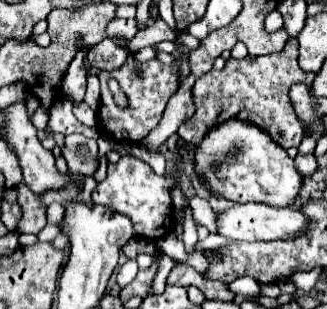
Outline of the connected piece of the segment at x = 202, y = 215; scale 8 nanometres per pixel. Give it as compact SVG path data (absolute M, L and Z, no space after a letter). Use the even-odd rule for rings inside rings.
M193 197L191 199L191 209L193 209L195 223L205 225L209 229L209 233L217 233L217 213L209 207L207 201L203 201L201 197Z

